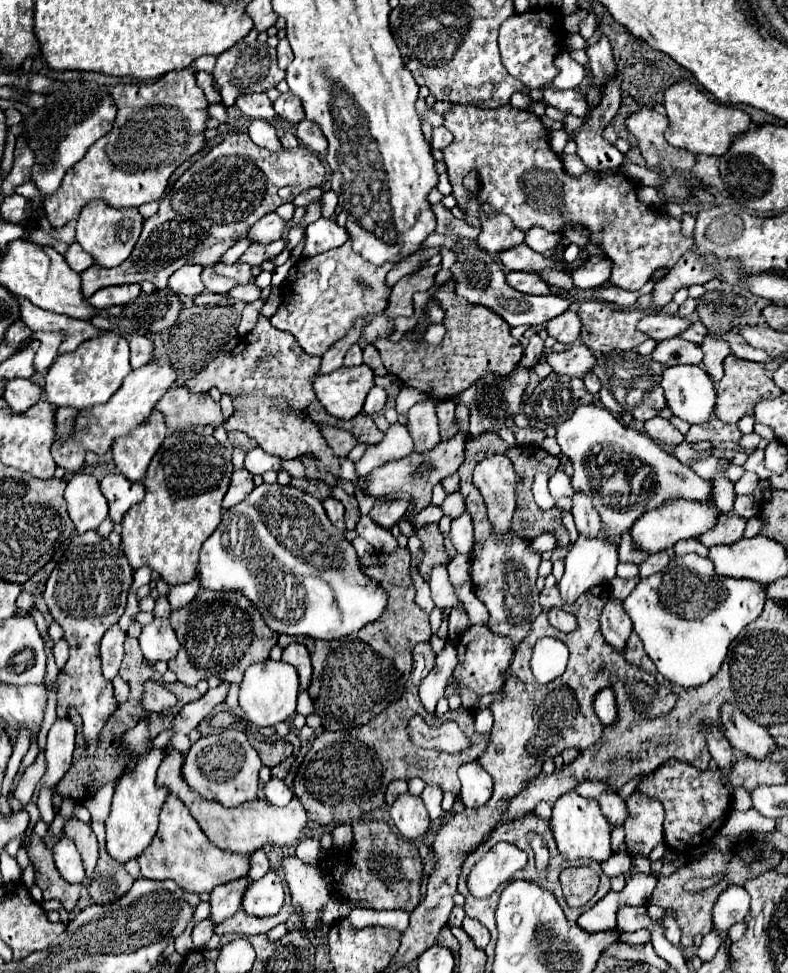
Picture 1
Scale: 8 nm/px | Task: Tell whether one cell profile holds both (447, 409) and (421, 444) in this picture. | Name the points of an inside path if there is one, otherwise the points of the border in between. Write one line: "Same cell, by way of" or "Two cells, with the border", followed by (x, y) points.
Two cells, with the border (436, 405), (436, 415), (438, 416), (442, 441)

